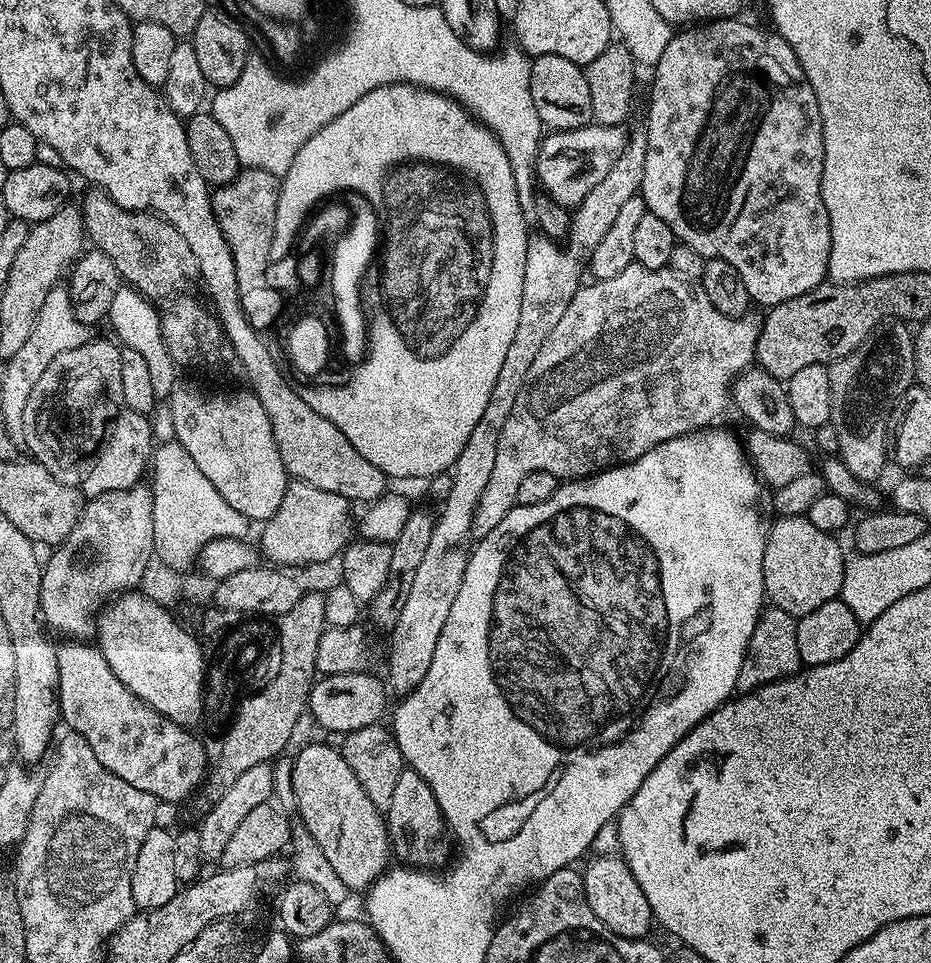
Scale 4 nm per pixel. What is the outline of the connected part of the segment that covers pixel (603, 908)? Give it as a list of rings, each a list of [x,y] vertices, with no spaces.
[[[619,854],[593,855],[591,859],[583,865],[585,868],[582,868],[582,875],[584,897],[590,910],[594,910],[594,918],[598,918],[598,922],[602,922],[606,930],[622,938],[645,939],[649,935],[648,931],[654,928],[654,917],[650,910],[650,902],[646,902],[646,894],[642,894],[642,886],[638,886],[638,878],[634,878],[624,857]]]

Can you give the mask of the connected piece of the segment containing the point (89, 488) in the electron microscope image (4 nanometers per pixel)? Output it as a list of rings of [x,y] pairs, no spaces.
[[[129,408],[121,410],[112,421],[98,455],[91,461],[92,469],[84,476],[82,491],[85,497],[110,494],[112,490],[126,490],[141,483],[149,471],[153,451],[151,419],[145,413]]]

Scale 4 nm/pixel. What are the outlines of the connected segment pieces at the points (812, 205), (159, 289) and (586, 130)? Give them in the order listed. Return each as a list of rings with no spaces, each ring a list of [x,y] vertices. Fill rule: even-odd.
[[[725,18],[723,20],[714,20],[711,22],[701,23],[699,26],[688,26],[683,30],[677,31],[670,38],[670,42],[666,46],[666,50],[662,53],[662,58],[658,58],[658,62],[654,65],[656,72],[652,76],[652,93],[648,96],[648,124],[646,123],[646,170],[642,174],[642,186],[639,195],[644,198],[644,207],[647,211],[652,212],[658,218],[662,218],[662,222],[666,222],[666,226],[670,226],[670,230],[675,234],[679,243],[690,246],[694,250],[698,250],[698,254],[702,254],[707,259],[722,258],[726,262],[730,262],[730,266],[734,266],[734,270],[738,270],[738,278],[742,278],[742,282],[746,285],[749,301],[753,305],[764,304],[763,306],[771,306],[781,304],[790,298],[798,298],[802,294],[806,294],[810,290],[814,290],[819,284],[825,283],[828,275],[828,259],[830,258],[830,218],[826,214],[826,206],[822,202],[822,194],[820,187],[822,186],[822,162],[824,161],[824,139],[822,138],[822,114],[818,110],[818,98],[814,98],[814,90],[810,86],[810,82],[806,78],[806,74],[802,70],[802,66],[798,62],[798,58],[794,54],[794,50],[781,36],[777,36],[775,31],[764,28],[755,28],[752,24],[747,24],[741,18]]]
[[[88,190],[84,196],[84,204],[82,203],[82,211],[84,213],[84,230],[89,241],[92,240],[94,243],[95,251],[104,252],[106,258],[110,258],[110,262],[114,262],[114,266],[118,266],[118,274],[120,275],[121,281],[125,285],[131,286],[136,289],[136,291],[147,296],[149,300],[153,302],[161,302],[160,300],[167,301],[169,298],[167,296],[172,296],[175,292],[180,292],[192,279],[196,280],[200,275],[200,266],[196,259],[194,258],[194,250],[190,250],[190,246],[186,246],[186,238],[182,238],[182,234],[178,234],[178,230],[174,230],[174,226],[170,226],[170,222],[157,216],[155,212],[135,212],[134,210],[126,210],[122,206],[118,206],[118,202],[114,202],[110,197],[108,197],[104,192],[99,190]]]
[[[593,122],[565,132],[549,131],[541,139],[540,152],[536,155],[536,179],[543,195],[564,209],[575,209],[610,174],[610,166],[624,153],[625,139],[625,129],[619,124],[602,126]]]

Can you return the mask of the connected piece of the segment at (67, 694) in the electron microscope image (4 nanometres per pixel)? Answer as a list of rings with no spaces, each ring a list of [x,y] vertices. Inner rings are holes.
[[[64,642],[57,647],[58,654],[58,695],[60,698],[60,720],[68,723],[67,727],[86,738],[90,742],[90,750],[94,750],[98,762],[110,770],[110,774],[118,774],[122,782],[130,782],[137,790],[146,790],[146,794],[154,794],[157,802],[164,800],[168,804],[180,804],[192,791],[199,789],[206,780],[208,754],[205,741],[195,740],[189,729],[183,724],[176,724],[159,716],[149,704],[142,702],[122,682],[118,682],[118,674],[110,670],[106,658],[99,647],[90,648],[86,642]]]

